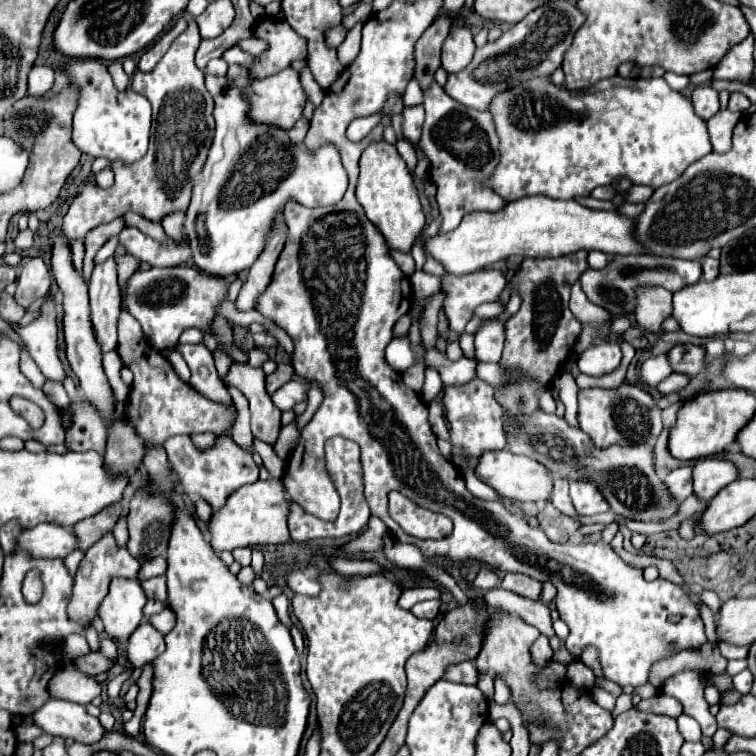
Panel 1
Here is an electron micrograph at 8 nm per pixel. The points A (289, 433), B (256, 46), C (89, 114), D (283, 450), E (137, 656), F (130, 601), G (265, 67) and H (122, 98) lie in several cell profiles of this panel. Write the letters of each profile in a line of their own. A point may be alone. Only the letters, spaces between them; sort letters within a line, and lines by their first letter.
A D
B
C H
E
F
G

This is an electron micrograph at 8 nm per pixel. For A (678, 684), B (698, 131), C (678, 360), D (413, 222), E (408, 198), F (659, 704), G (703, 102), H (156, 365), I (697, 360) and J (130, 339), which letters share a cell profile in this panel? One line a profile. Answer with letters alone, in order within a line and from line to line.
A
B
C I
D E
F
G
H J

